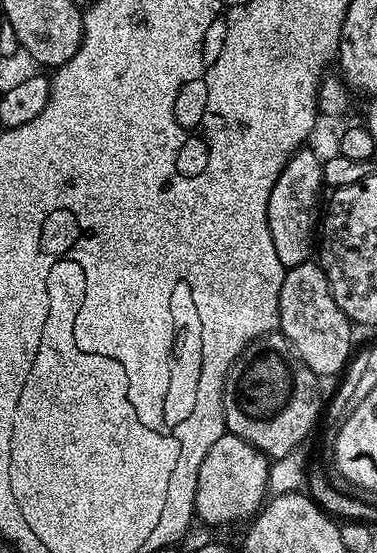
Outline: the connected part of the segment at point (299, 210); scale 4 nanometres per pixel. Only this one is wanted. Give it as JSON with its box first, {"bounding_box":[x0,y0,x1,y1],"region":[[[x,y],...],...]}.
{"bounding_box":[270,147,326,270],"region":[[[301,147],[292,154],[292,158],[282,167],[282,175],[278,175],[278,183],[274,183],[270,191],[270,239],[274,239],[274,251],[278,260],[284,264],[285,270],[313,260],[314,250],[318,245],[318,226],[322,220],[320,192],[325,192],[326,186],[321,158],[316,158],[315,151],[308,148]]]}

